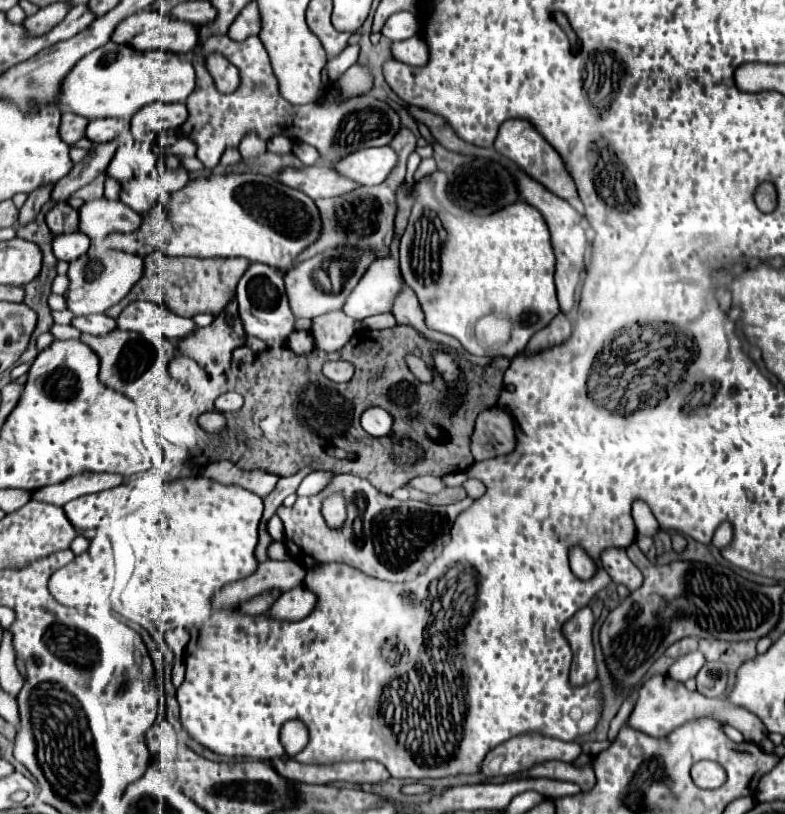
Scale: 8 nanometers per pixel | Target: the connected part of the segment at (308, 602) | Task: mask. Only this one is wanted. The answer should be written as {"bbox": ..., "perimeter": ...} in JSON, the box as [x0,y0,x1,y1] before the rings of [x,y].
{"bbox":[268,584,316,620],"perimeter":[[[300,584],[288,592],[282,592],[274,606],[268,610],[268,614],[278,620],[302,620],[312,612],[316,602],[316,594],[310,592],[304,584]]]}

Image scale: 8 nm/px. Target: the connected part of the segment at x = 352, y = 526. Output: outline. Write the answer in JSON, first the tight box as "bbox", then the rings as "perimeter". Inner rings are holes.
{"bbox":[276,474,474,582],"perimeter":[[[338,474],[338,476],[334,476],[334,478],[330,480],[328,488],[324,488],[322,492],[318,492],[318,494],[314,494],[314,496],[310,496],[310,498],[298,498],[292,508],[280,506],[280,508],[276,510],[276,514],[280,516],[280,520],[282,520],[284,526],[286,526],[286,548],[288,548],[288,552],[290,552],[290,558],[294,558],[294,560],[296,560],[298,564],[302,564],[302,566],[304,566],[306,562],[310,562],[310,558],[312,558],[314,562],[318,562],[318,564],[324,564],[324,562],[344,562],[344,564],[348,564],[348,566],[352,566],[352,568],[356,568],[356,570],[360,570],[360,572],[364,572],[364,574],[368,574],[368,576],[374,576],[374,578],[386,580],[386,582],[406,582],[406,580],[414,580],[414,578],[420,574],[420,570],[424,568],[424,562],[426,562],[426,560],[422,558],[422,556],[424,556],[424,550],[426,550],[428,546],[432,546],[434,540],[438,540],[440,536],[448,536],[448,534],[450,534],[450,528],[452,528],[452,524],[454,524],[454,520],[456,520],[456,516],[458,516],[460,512],[464,512],[466,508],[470,508],[470,504],[474,502],[474,498],[466,498],[466,500],[456,502],[456,504],[450,504],[450,506],[430,506],[430,504],[418,502],[418,500],[402,502],[402,500],[396,500],[396,498],[392,498],[392,496],[386,496],[386,494],[378,492],[368,480],[364,480],[364,478],[360,478],[360,476],[354,476],[354,474]],[[322,492],[324,492],[324,494],[344,492],[344,494],[346,494],[346,500],[348,500],[348,520],[344,522],[344,526],[342,526],[340,530],[330,530],[330,528],[324,524],[324,518],[322,518],[322,514],[320,514],[320,496],[322,496]]]}

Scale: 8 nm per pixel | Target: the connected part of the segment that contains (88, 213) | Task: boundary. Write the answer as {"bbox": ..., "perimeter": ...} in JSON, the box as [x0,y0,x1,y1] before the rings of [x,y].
{"bbox":[80,200,142,240],"perimeter":[[[90,200],[80,210],[80,232],[92,240],[102,240],[110,232],[130,234],[136,232],[142,224],[142,216],[126,208],[122,202],[114,200]]]}

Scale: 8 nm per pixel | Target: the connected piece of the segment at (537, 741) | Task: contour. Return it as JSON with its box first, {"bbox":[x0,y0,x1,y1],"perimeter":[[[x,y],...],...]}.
{"bbox":[482,736,582,778],"perimeter":[[[516,736],[494,748],[482,764],[482,774],[488,778],[494,776],[512,776],[524,770],[534,768],[546,760],[574,762],[582,754],[578,742],[562,742],[542,736]]]}

